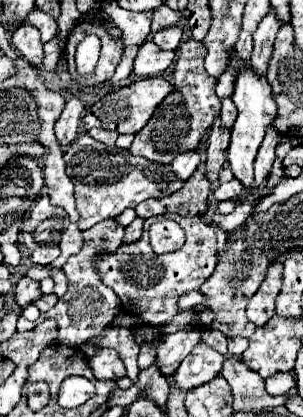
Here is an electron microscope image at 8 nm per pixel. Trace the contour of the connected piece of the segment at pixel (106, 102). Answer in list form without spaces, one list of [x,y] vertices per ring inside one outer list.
[[[144,78],[140,82],[134,82],[130,86],[124,86],[124,88],[118,88],[110,94],[106,94],[102,100],[98,100],[90,110],[88,114],[84,116],[84,126],[86,130],[92,130],[92,128],[108,128],[108,130],[116,130],[120,134],[136,134],[152,116],[154,108],[164,100],[164,96],[172,92],[172,84],[166,82],[164,78]]]

